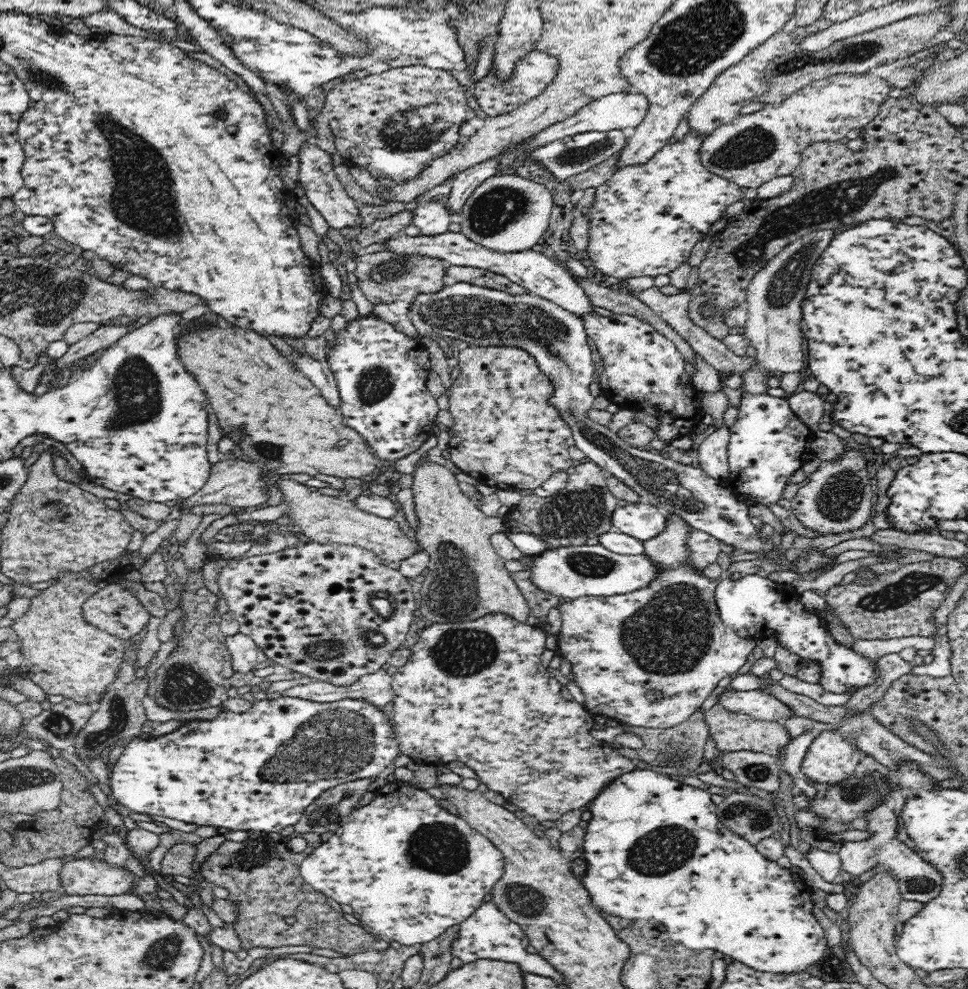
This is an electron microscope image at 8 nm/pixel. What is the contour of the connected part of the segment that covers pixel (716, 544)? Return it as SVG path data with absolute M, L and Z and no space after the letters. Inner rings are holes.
M692 530L689 535L688 545L688 560L684 563L690 563L692 567L702 571L706 566L716 562L718 553L720 552L720 541L710 536L710 534Z

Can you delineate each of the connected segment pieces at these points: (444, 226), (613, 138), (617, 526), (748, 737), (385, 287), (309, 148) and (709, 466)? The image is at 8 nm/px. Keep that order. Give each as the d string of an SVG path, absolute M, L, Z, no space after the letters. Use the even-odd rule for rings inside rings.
M428 202L413 212L412 224L420 228L420 234L434 236L448 231L451 212L448 202Z
M622 129L608 132L588 131L582 134L575 134L560 140L549 142L531 152L531 158L537 160L543 168L553 174L560 182L567 180L570 176L586 170L600 162L604 162L610 155L618 154L626 146L627 139Z
M628 503L612 511L611 524L614 533L632 536L642 542L664 532L667 519L658 507L648 504Z
M717 703L704 712L704 716L709 735L716 743L717 750L721 752L749 750L765 752L776 757L780 754L781 748L792 740L784 725L779 721L761 721L746 714L736 714Z
M387 249L362 256L357 255L355 261L356 269L354 274L360 290L370 302L385 305L394 302L394 300L404 300L404 302L411 304L417 294L432 294L442 290L445 285L446 269L450 266L445 260L439 258L400 256Z
M311 141L310 143L304 143L299 148L297 155L300 158L298 184L304 188L306 198L322 214L322 218L326 220L328 226L336 230L360 226L362 224L362 217L360 217L359 205L348 196L338 176L334 173L330 154L320 149L314 141Z
M717 428L698 446L695 460L700 469L710 478L722 482L730 473L727 447L730 440L730 428Z

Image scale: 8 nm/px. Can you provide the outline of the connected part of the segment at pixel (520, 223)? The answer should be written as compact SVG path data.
M501 173L482 181L471 193L461 210L460 233L496 252L524 252L538 247L538 240L547 233L553 208L552 194L544 185Z

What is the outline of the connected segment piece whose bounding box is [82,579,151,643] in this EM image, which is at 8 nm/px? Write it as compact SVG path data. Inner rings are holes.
M114 579L84 601L82 618L88 625L128 643L144 630L151 615L137 597L131 595L128 589L122 589L116 581Z

